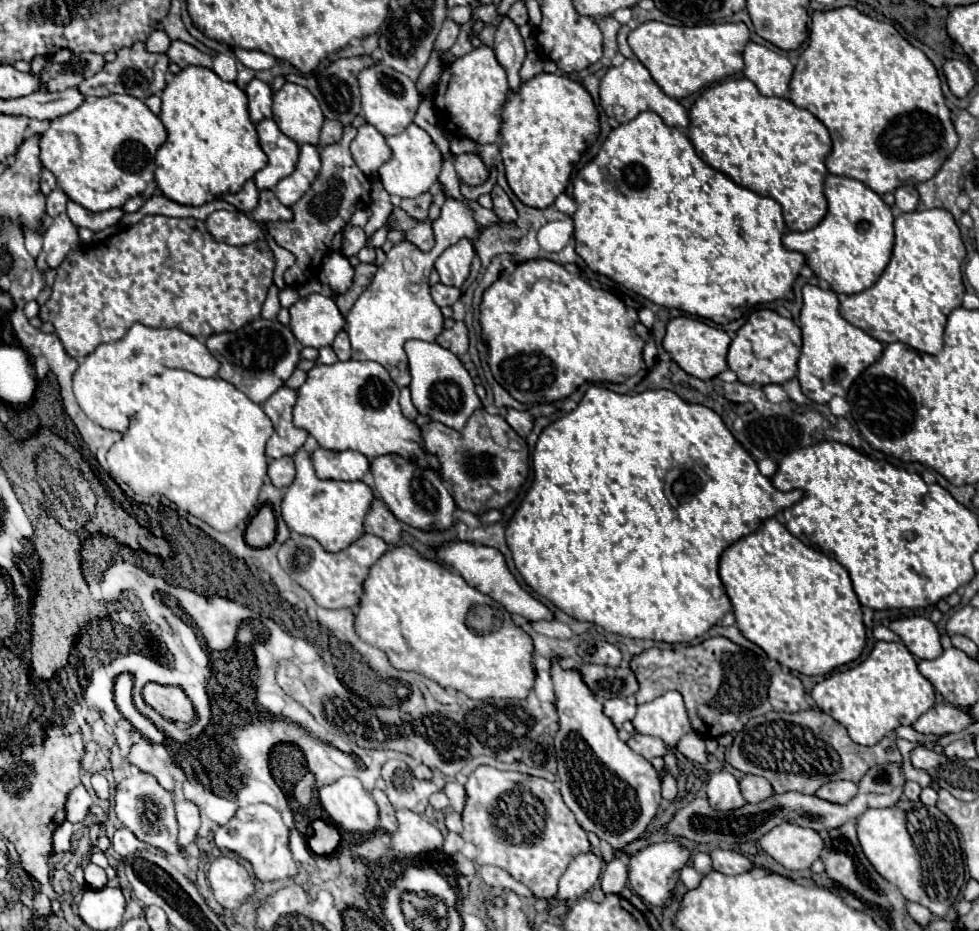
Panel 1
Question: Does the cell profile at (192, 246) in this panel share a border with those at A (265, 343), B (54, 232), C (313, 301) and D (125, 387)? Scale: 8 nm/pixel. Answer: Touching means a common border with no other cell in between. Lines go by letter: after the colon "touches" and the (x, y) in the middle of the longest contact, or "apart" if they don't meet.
A: touches (231, 331)
B: touches (66, 255)
C: apart
D: touches (150, 327)

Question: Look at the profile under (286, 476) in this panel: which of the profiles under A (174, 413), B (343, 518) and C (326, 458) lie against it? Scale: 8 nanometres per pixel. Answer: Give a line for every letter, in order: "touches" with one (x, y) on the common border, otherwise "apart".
A: touches (267, 469)
B: touches (295, 473)
C: apart

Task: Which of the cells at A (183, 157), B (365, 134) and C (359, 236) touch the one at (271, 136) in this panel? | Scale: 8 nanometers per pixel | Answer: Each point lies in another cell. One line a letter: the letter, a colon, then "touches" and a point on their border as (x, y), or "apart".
A: touches (262, 151)
B: apart
C: apart

